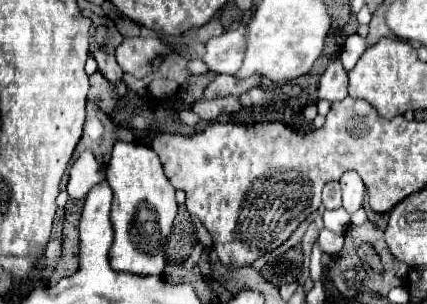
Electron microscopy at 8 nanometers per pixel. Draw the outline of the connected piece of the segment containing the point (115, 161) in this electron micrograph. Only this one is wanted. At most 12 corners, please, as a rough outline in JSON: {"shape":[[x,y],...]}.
{"shape":[[116,143],[110,267],[162,275],[178,205],[154,149]]}

